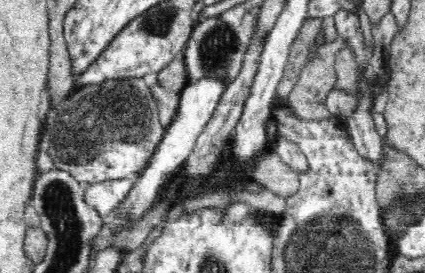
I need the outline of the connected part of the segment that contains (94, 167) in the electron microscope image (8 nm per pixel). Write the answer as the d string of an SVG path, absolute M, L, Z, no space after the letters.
M114 78L82 88L64 100L53 124L57 135L50 143L48 155L57 157L55 167L65 169L83 185L106 179L131 178L136 171L147 166L166 131L159 121L156 100L142 78Z

